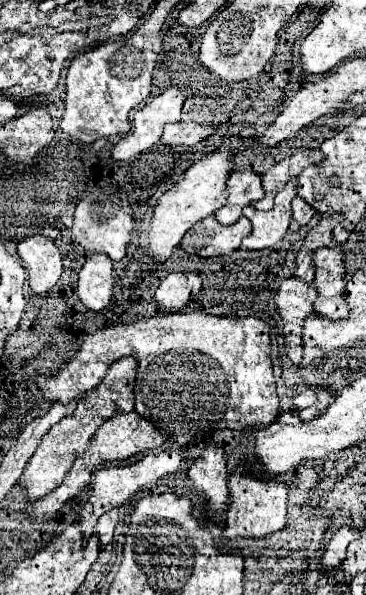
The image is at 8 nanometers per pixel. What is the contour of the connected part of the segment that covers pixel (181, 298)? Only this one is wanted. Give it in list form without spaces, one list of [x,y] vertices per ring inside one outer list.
[[[169,273],[155,291],[155,301],[167,311],[181,311],[201,291],[197,273]]]

